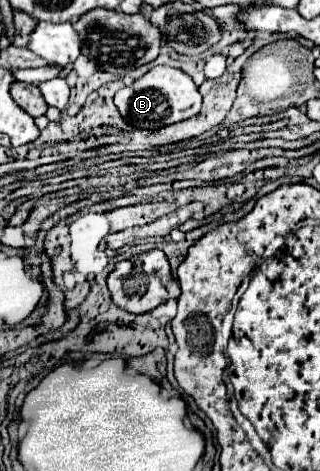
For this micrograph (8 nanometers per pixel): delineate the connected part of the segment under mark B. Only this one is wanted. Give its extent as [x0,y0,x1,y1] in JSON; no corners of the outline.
[115,66,201,130]

